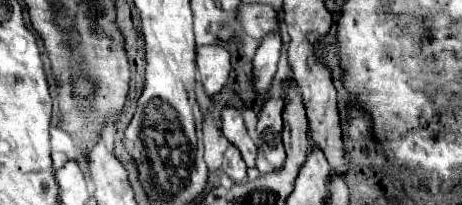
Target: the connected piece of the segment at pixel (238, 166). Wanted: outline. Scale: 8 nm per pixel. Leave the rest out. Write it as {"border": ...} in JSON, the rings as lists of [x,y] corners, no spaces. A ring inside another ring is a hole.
{"border":[[[229,146],[223,156],[223,172],[233,182],[243,182],[247,178],[247,166],[245,166],[243,158],[239,158],[239,152],[235,152],[233,146]]]}

